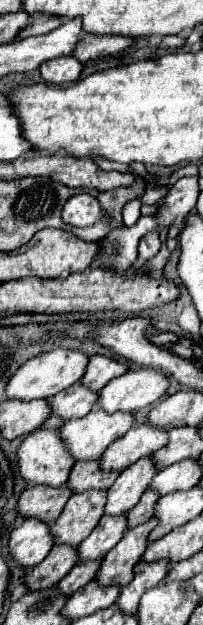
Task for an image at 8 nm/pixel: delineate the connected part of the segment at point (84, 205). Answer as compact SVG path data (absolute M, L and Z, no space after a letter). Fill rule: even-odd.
M80 193L72 195L62 207L62 221L72 227L92 227L98 221L104 221L102 207L96 197Z

